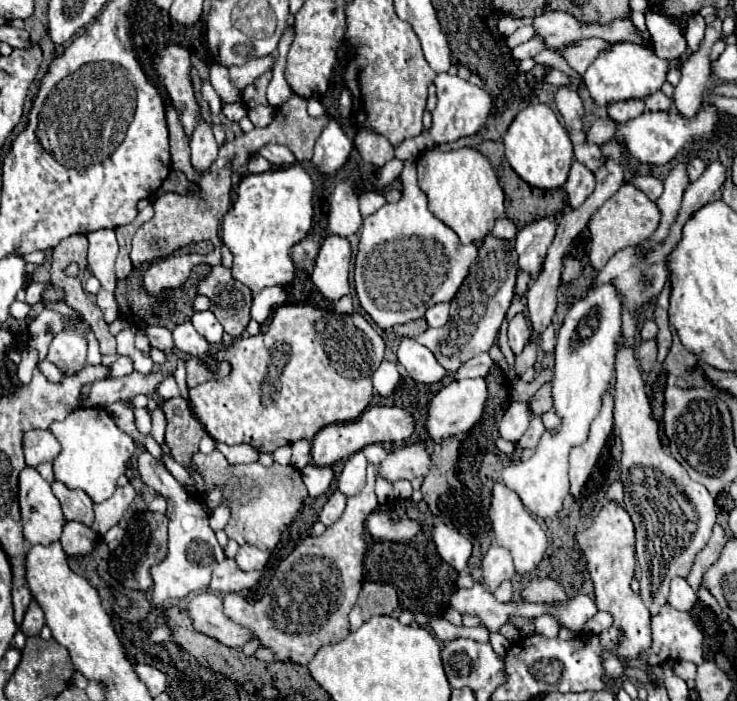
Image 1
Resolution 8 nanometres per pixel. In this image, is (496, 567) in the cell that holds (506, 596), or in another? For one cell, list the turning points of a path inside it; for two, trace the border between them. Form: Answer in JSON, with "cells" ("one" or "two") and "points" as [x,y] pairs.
{"cells":"two","points":[[493,593],[502,582],[514,582]]}

